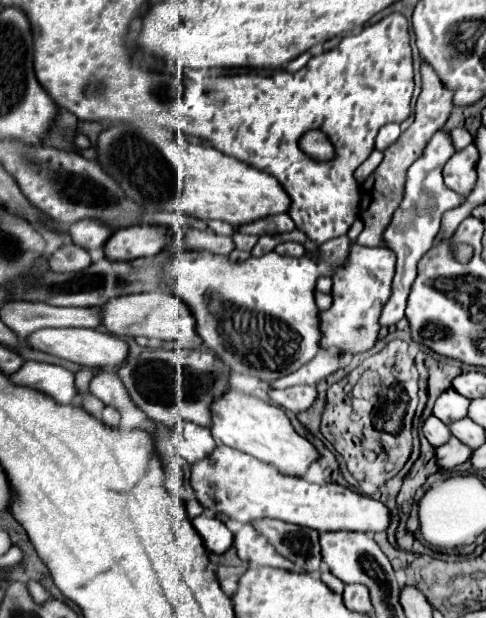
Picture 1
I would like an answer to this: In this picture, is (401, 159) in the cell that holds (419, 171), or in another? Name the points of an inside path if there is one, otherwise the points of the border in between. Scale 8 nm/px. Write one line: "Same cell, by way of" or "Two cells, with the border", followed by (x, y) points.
Two cells, with the border (381, 241), (381, 233), (384, 233), (384, 230), (391, 222), (394, 212), (403, 200), (408, 168), (424, 153), (432, 136), (438, 130), (443, 129)

